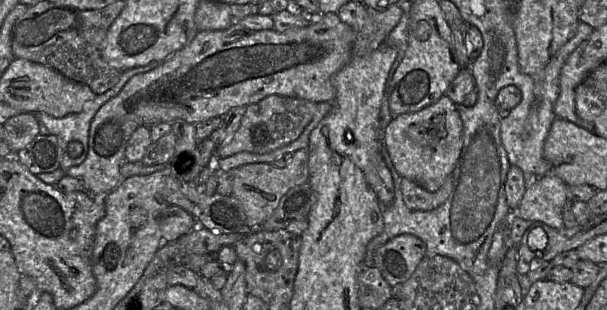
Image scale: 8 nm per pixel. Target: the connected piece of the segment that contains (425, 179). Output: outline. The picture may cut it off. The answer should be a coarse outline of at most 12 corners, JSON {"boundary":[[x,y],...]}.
{"boundary":[[446,95],[393,117],[384,140],[394,168],[429,192],[463,146]]}

